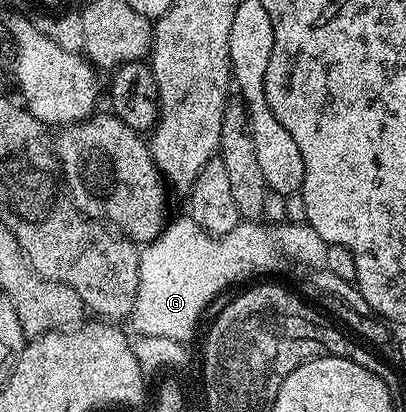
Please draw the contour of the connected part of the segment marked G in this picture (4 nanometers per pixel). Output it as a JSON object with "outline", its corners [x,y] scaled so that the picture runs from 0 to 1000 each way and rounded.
{"outline":[[[466,522],[419,534],[387,583],[360,587],[345,602],[337,726],[330,728],[330,750],[318,772],[320,786],[328,784],[333,794],[330,806],[357,816],[416,818],[461,833],[478,813],[500,755],[544,706],[623,663],[653,655],[695,621],[766,650],[766,658],[803,650],[810,592],[754,536],[707,536],[685,553],[660,553],[640,539],[594,536],[557,570],[534,573],[502,558]]]}

